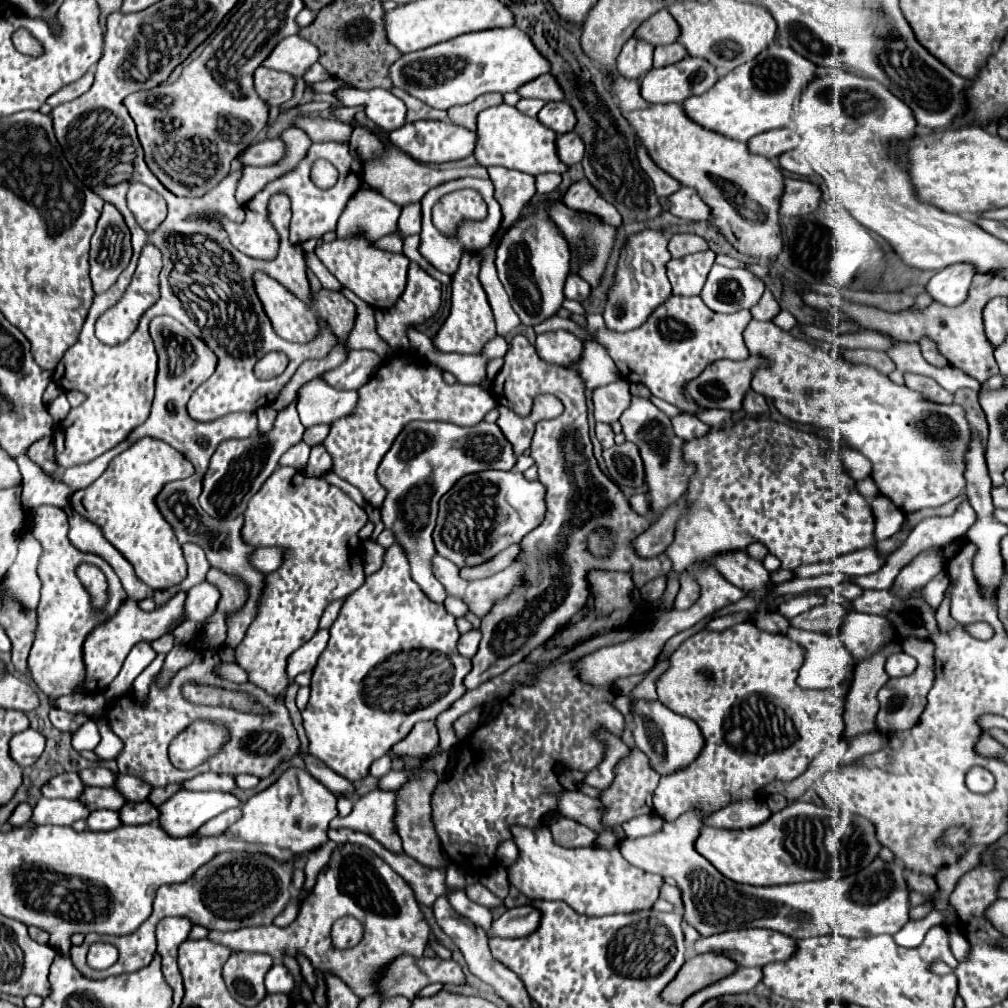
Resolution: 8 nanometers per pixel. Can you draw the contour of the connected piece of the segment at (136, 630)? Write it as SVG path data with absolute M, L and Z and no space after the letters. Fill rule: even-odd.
M180 592L168 604L164 604L162 608L156 608L152 612L144 612L138 608L138 604L134 600L126 600L120 604L118 612L112 618L98 624L86 636L86 642L82 648L82 660L86 666L86 678L82 684L84 694L98 694L98 692L106 690L110 686L110 682L118 676L118 672L120 672L120 668L122 668L122 664L134 644L138 644L142 640L156 640L162 634L166 634L168 626L172 622L176 622L184 612L184 598L186 598L186 594Z

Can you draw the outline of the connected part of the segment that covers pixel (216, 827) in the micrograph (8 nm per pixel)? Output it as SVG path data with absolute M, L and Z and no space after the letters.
M232 808L232 810L228 810L228 812L222 812L220 816L216 816L216 818L208 820L208 824L200 826L192 836L200 836L200 838L204 838L204 836L212 836L212 834L214 834L214 836L218 836L220 832L224 834L224 832L228 830L228 826L230 826L230 824L238 822L238 818L242 818L240 808Z

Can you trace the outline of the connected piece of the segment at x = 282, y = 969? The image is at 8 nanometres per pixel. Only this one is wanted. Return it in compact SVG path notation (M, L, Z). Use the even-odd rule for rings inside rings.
M272 966L270 972L266 974L266 990L272 992L284 992L290 994L294 988L294 978L288 972L286 966Z

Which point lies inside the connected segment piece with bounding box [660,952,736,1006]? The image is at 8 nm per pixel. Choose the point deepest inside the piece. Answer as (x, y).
(698, 972)

